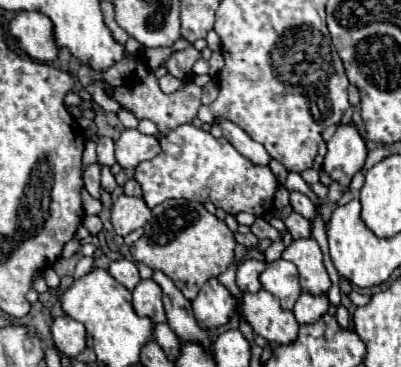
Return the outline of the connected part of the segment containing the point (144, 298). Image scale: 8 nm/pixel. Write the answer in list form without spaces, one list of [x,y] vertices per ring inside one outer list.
[[[142,280],[134,288],[132,296],[134,296],[132,306],[134,306],[134,312],[138,312],[138,316],[146,316],[154,324],[166,322],[166,312],[164,312],[164,306],[162,306],[162,290],[158,288],[156,282]]]

